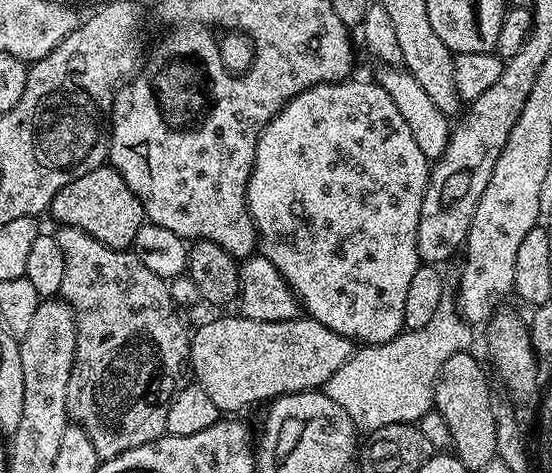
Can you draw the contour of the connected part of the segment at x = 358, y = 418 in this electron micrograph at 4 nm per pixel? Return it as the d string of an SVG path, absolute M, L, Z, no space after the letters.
M446 295L439 303L436 315L424 327L406 329L388 343L355 348L344 367L336 371L333 382L325 386L324 392L348 411L348 419L352 419L355 430L373 431L392 423L417 423L424 414L434 409L434 381L438 378L440 367L444 367L444 359L467 352L474 341L474 333L475 330L458 316L455 298Z

